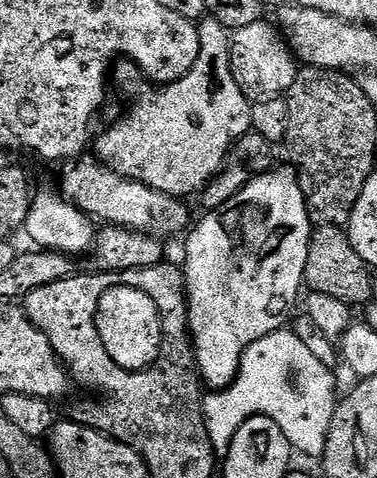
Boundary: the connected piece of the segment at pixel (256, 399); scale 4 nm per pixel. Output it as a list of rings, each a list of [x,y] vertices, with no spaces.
[[[281,329],[254,341],[242,357],[236,380],[226,388],[208,393],[212,395],[203,396],[204,420],[212,448],[218,453],[227,452],[234,433],[247,419],[265,415],[286,433],[293,452],[323,456],[338,394],[331,369],[320,359],[321,356],[311,352],[292,329]]]

